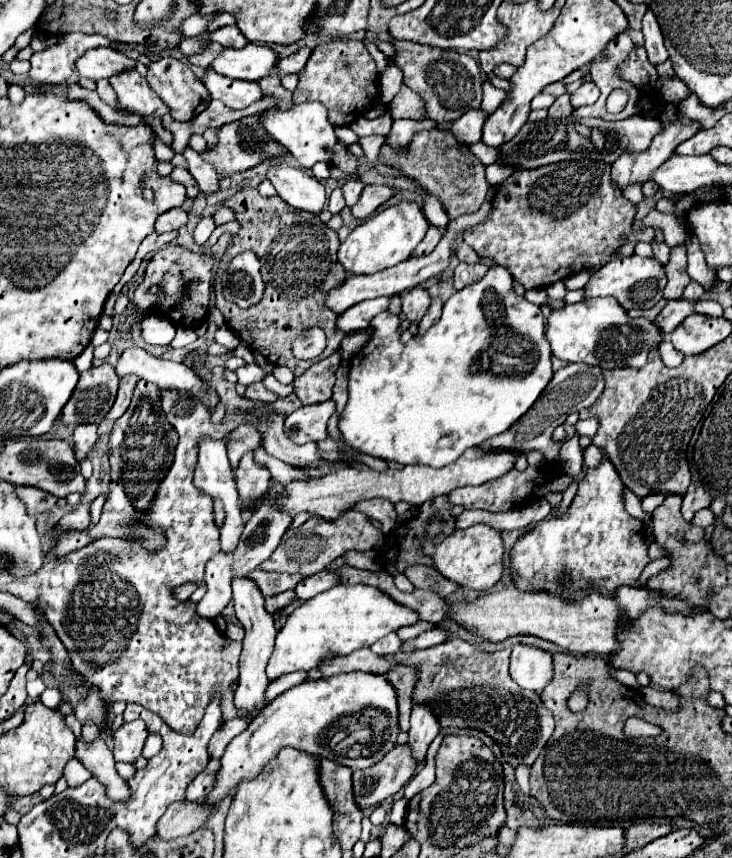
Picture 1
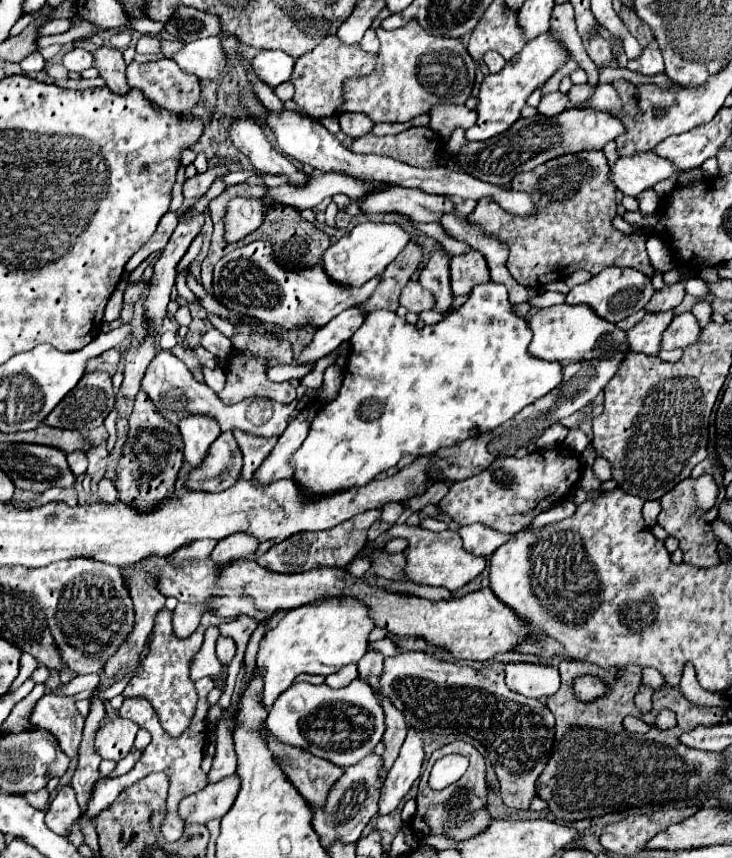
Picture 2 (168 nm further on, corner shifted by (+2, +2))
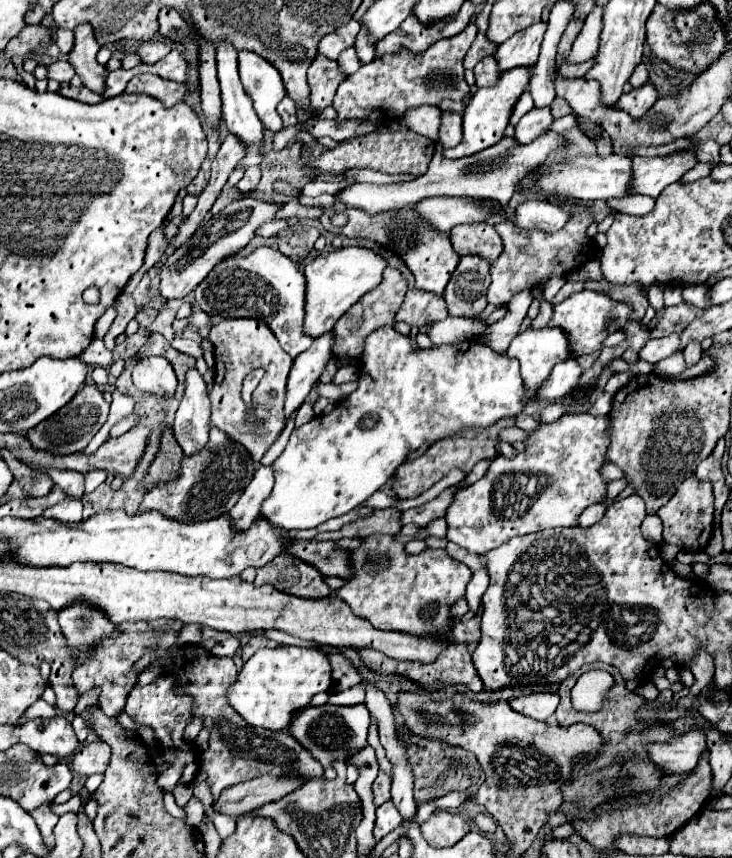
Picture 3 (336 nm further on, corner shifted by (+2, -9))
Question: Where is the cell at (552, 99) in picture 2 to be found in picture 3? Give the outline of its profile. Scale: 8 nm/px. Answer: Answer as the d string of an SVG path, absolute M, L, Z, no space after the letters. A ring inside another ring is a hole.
M533 108L519 120L519 124L515 126L513 138L517 144L529 144L533 138L545 134L551 122L553 122L553 116L549 108Z

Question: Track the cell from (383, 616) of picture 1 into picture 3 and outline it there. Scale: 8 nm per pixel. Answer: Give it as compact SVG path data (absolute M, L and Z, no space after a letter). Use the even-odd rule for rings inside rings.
M279 646L275 650L257 650L243 666L237 682L227 690L227 700L233 710L251 726L267 728L273 732L287 730L295 714L311 704L317 692L325 692L331 686L331 666L323 650Z

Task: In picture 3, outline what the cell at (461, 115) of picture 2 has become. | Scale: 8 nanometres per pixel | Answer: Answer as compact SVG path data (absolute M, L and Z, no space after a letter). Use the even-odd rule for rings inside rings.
M417 106L403 114L397 124L409 128L415 134L421 134L425 138L437 140L439 124L441 124L441 110L437 106Z

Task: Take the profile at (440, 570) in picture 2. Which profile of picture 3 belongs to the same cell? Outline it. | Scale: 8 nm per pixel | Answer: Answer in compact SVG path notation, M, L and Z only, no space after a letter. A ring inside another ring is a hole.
M373 534L349 550L351 576L335 594L347 602L355 616L369 620L377 630L393 630L419 638L451 640L453 622L447 620L451 606L465 596L471 570L453 560L445 550L427 548L417 556L405 552L397 536Z

